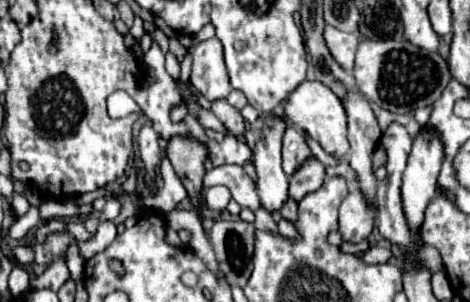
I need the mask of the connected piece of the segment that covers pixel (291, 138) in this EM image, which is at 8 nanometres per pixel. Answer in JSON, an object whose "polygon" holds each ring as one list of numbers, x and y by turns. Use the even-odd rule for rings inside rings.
{"polygon":[[294,126,286,128,282,138,282,168,286,176,292,176,310,156,312,152,304,142,304,134]]}

